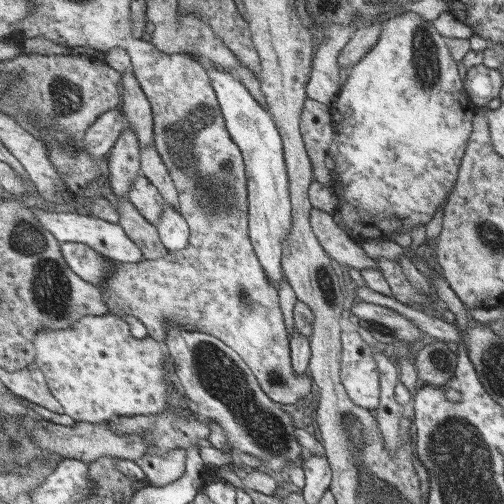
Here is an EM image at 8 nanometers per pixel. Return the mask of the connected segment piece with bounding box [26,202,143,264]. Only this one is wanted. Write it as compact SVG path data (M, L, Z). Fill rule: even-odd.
M29 202L26 203L26 208L31 210L34 216L36 216L36 221L47 229L58 242L77 242L85 244L102 256L122 263L133 264L143 260L143 254L140 252L140 248L137 248L137 245L130 240L128 235L124 232L124 229L117 224L112 224L109 221L89 217L87 215L69 213L55 214L51 209L45 211L35 210Z

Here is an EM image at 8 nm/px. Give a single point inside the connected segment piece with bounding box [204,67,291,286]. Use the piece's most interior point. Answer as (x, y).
(269, 206)

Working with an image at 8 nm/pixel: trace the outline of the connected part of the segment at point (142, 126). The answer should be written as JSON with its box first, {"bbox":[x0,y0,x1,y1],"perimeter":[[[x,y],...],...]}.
{"bbox":[121,72,155,149],"perimeter":[[[129,72],[121,74],[121,112],[125,122],[138,138],[140,149],[153,145],[155,125],[152,122],[151,103],[142,93],[136,78]]]}

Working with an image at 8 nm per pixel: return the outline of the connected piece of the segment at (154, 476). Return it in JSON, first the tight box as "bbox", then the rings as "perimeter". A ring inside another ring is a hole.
{"bbox":[135,448,186,486],"perimeter":[[[176,448],[165,454],[147,454],[135,460],[135,464],[144,472],[146,479],[153,486],[165,486],[175,482],[186,468],[186,452]]]}

